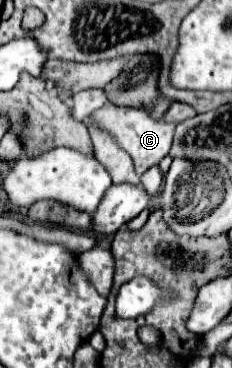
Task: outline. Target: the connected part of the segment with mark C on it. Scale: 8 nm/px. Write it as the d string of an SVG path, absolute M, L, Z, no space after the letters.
M106 104L100 110L94 110L86 124L96 124L96 128L108 132L112 138L116 138L116 144L124 148L130 158L134 160L134 168L138 174L144 174L148 168L156 166L172 146L172 136L176 124L168 124L164 120L154 120L148 116L146 110L136 110L136 108L120 108L114 104Z

